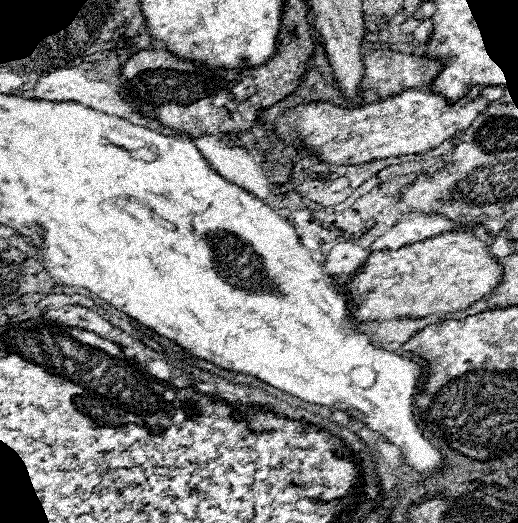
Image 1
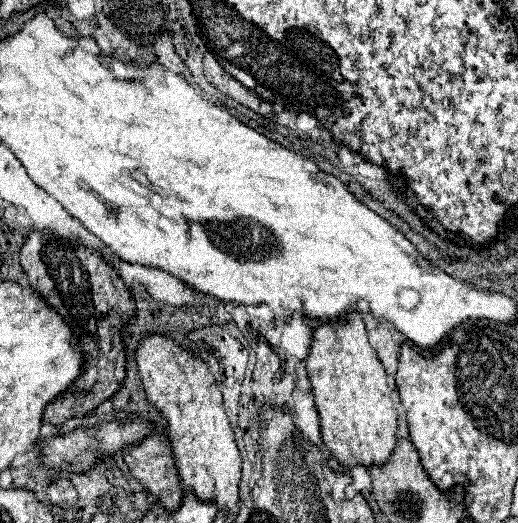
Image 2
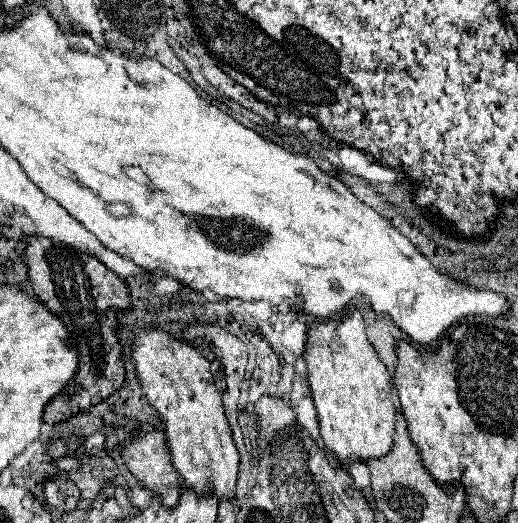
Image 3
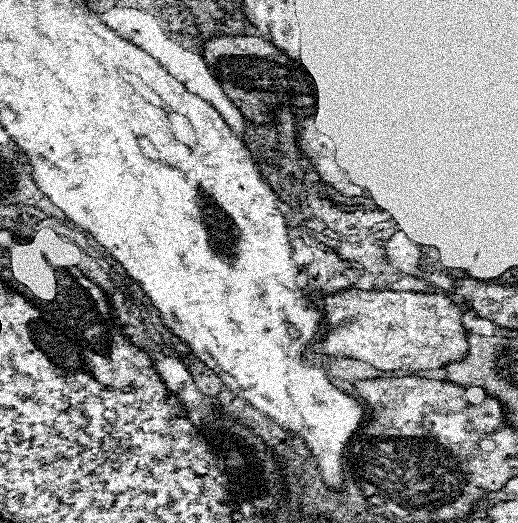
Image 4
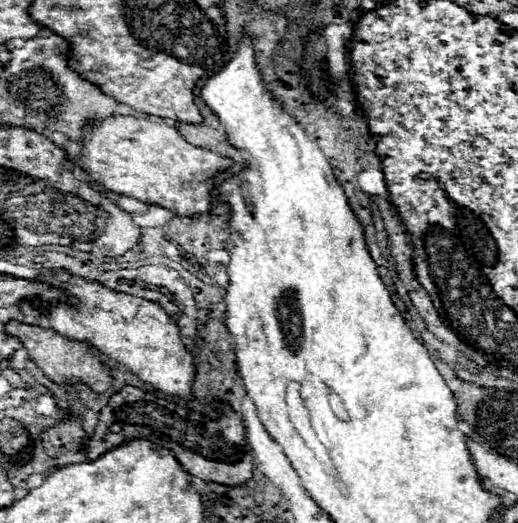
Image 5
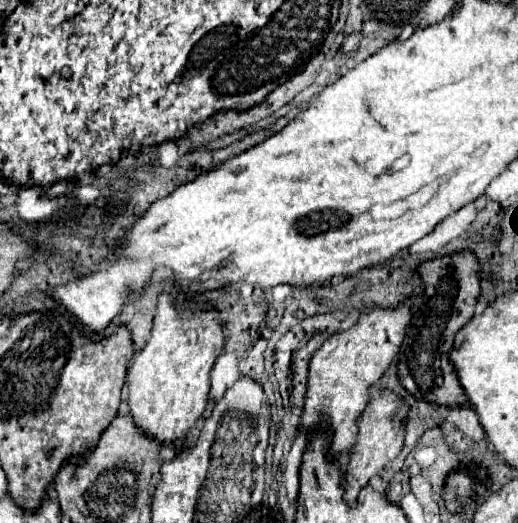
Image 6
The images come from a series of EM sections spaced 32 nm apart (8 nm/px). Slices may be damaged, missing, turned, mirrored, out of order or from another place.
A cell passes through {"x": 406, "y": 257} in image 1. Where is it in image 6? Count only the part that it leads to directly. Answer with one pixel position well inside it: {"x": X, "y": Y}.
{"x": 168, "y": 379}

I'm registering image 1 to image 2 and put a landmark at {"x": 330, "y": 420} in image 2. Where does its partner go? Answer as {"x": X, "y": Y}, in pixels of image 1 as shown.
{"x": 431, "y": 248}

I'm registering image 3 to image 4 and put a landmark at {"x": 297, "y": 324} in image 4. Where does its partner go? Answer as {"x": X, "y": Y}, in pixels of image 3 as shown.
{"x": 327, "y": 290}

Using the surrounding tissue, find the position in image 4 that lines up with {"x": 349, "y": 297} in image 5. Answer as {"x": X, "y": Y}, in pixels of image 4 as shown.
{"x": 161, "y": 251}

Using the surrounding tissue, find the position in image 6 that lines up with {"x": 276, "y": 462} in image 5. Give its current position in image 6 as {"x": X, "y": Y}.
{"x": 456, "y": 223}

